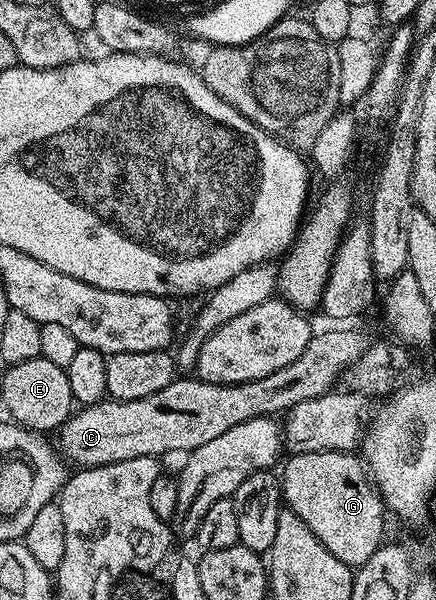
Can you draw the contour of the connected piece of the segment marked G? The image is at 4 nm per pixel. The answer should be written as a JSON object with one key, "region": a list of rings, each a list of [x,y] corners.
{"region":[[[327,451],[298,453],[289,460],[283,464],[282,474],[282,499],[287,510],[302,517],[310,533],[314,533],[338,561],[353,569],[361,567],[386,539],[386,508],[363,458],[351,451]]]}

